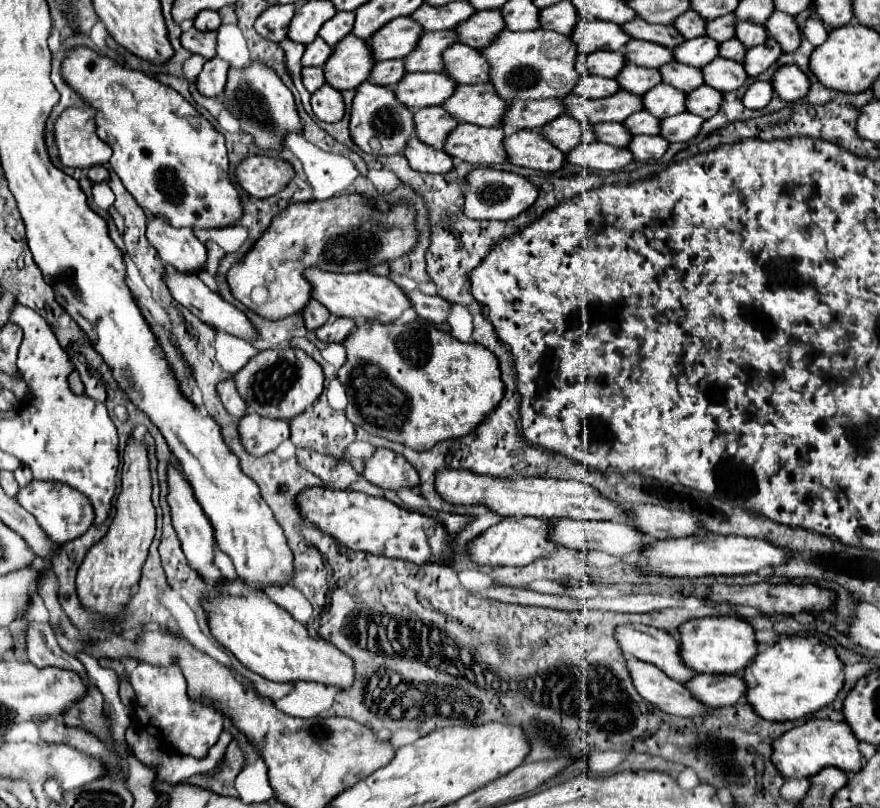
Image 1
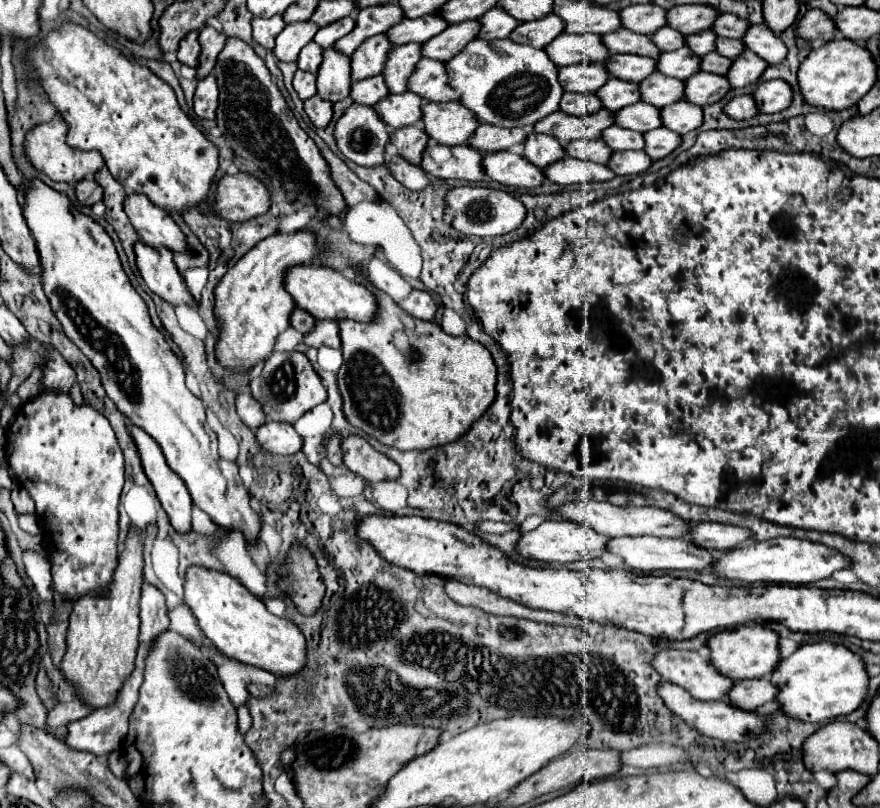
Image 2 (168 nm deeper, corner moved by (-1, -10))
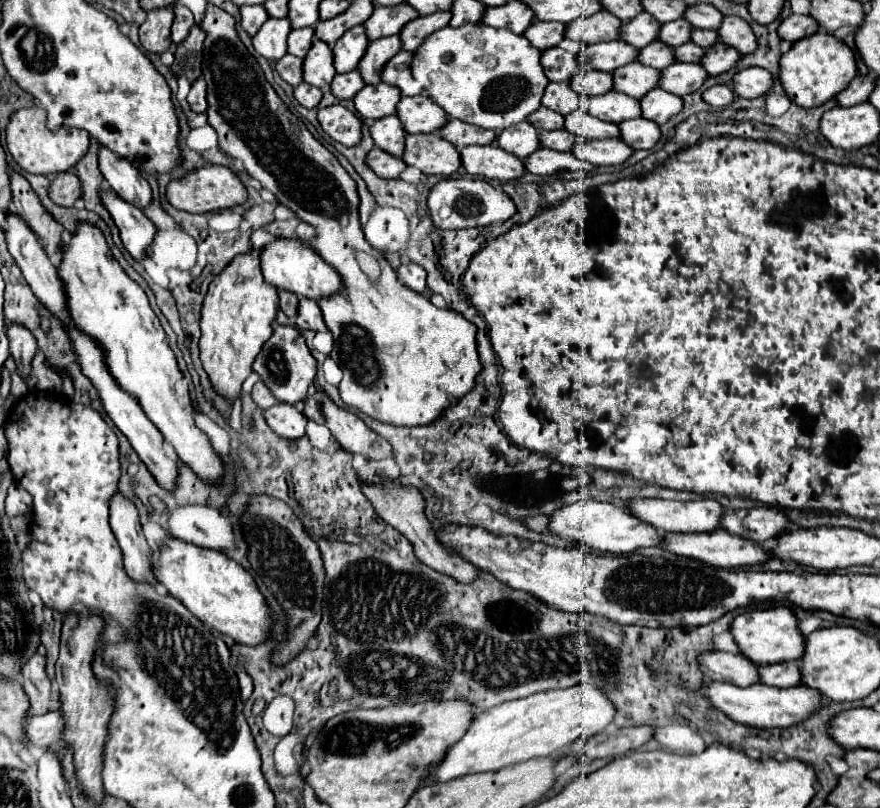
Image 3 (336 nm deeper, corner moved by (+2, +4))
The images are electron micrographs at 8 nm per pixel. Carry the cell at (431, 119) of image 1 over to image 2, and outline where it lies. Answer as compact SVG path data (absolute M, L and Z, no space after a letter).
M414 124L414 126L406 126L406 128L398 128L390 134L390 144L394 144L398 148L398 154L408 160L410 164L418 166L422 160L422 152L428 144L428 136L422 130L422 126Z

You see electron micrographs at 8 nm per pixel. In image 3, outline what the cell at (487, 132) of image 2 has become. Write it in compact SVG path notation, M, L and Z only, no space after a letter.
M449 120L447 126L443 126L439 132L445 140L455 144L459 150L463 150L465 146L471 146L471 144L481 144L481 146L493 144L497 138L497 132L493 132L489 128L479 128L475 124L461 122L461 120Z

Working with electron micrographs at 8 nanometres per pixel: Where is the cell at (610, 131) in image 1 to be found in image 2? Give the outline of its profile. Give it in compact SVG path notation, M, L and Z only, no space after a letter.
M574 140L564 146L564 152L578 160L590 160L596 164L606 164L612 150L602 140Z

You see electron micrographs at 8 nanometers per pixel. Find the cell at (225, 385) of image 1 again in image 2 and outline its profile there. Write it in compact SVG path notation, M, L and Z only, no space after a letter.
M246 392L238 394L238 398L236 398L236 410L238 410L238 416L242 418L242 422L248 428L252 428L252 430L256 430L260 424L266 422L264 410L260 408L260 404L250 394L246 394Z

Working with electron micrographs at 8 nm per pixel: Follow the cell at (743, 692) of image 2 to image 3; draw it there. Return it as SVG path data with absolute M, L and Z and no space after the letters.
M779 662L779 664L767 664L759 666L759 682L775 688L789 688L799 684L799 670L795 662Z

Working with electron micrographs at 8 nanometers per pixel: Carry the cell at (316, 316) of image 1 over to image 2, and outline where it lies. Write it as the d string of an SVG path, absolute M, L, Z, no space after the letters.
M294 308L292 310L292 314L290 314L290 326L294 330L298 330L300 334L304 334L304 332L312 330L312 324L314 324L314 318L308 312L304 312L302 308Z

